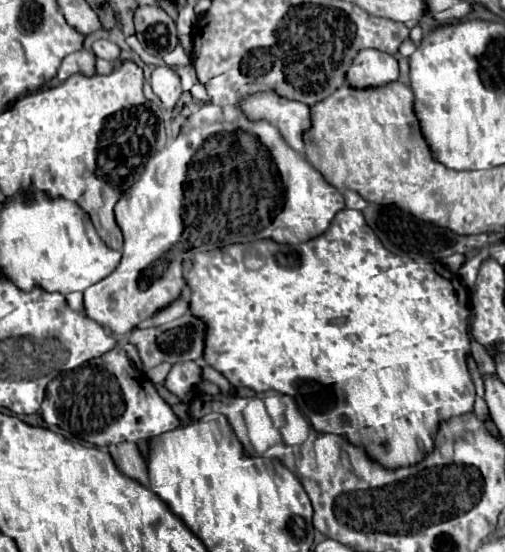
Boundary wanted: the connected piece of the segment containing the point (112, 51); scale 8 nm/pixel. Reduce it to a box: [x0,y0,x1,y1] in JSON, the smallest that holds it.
[91,40,119,62]

